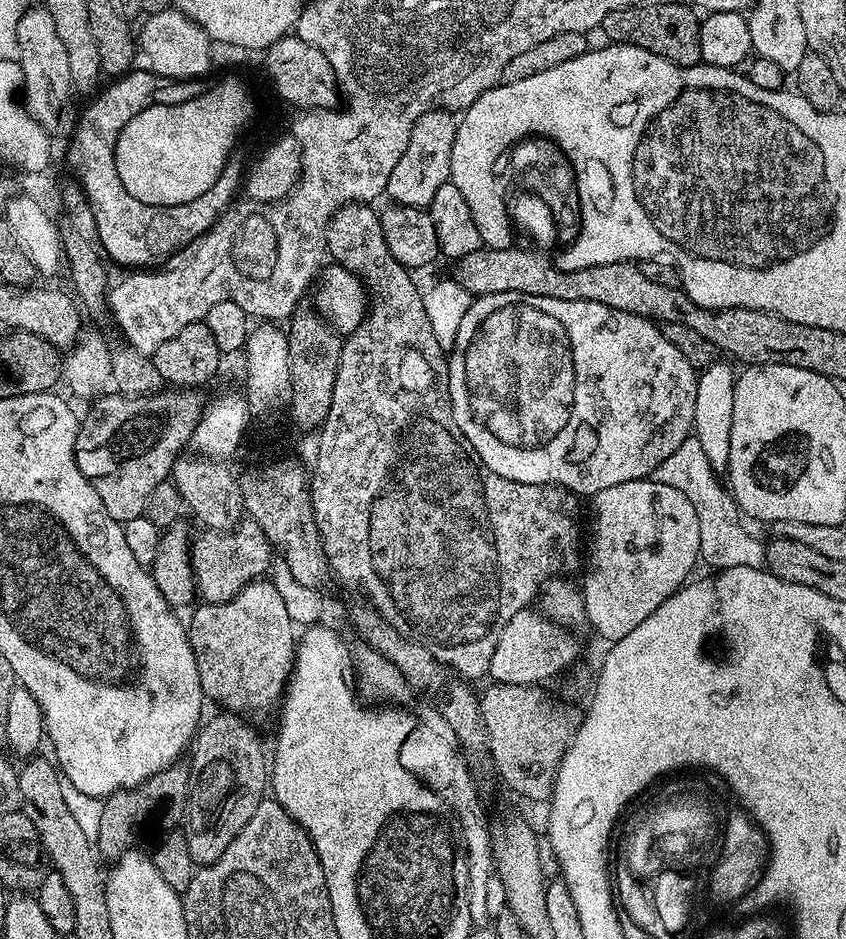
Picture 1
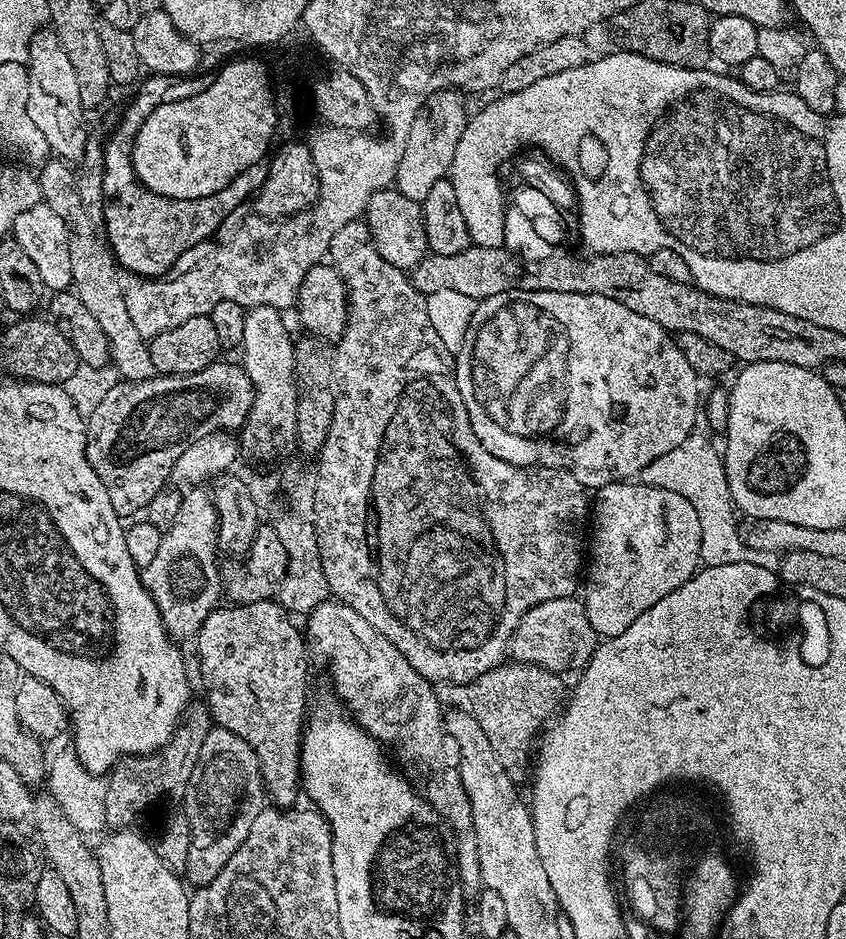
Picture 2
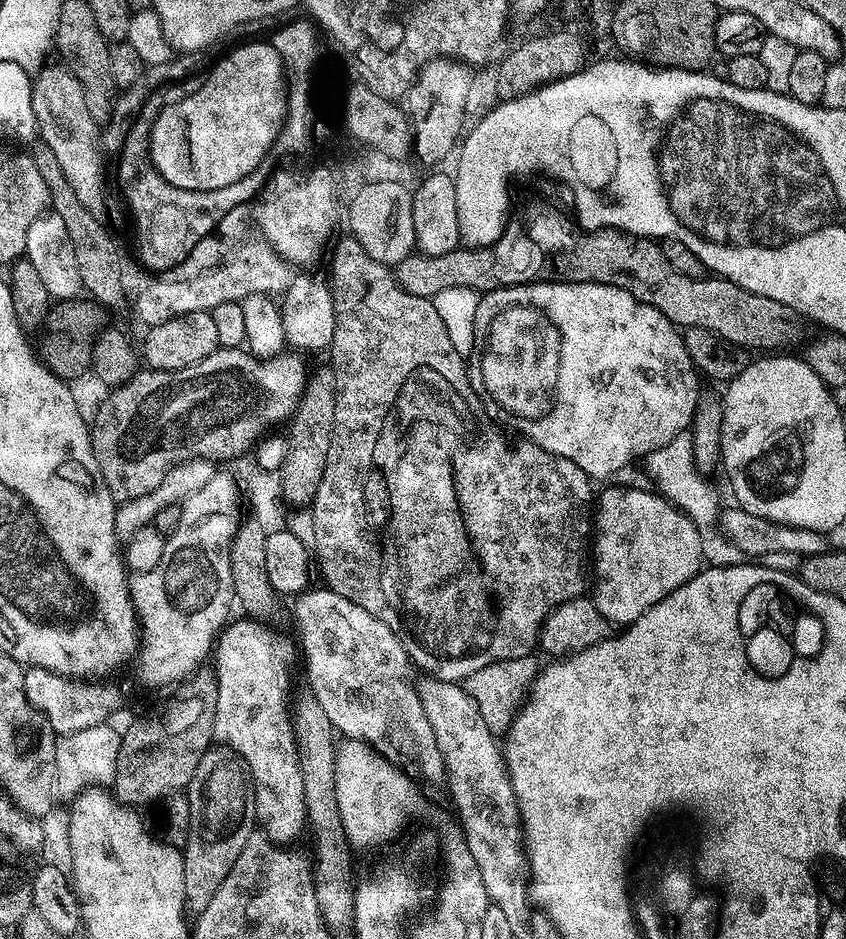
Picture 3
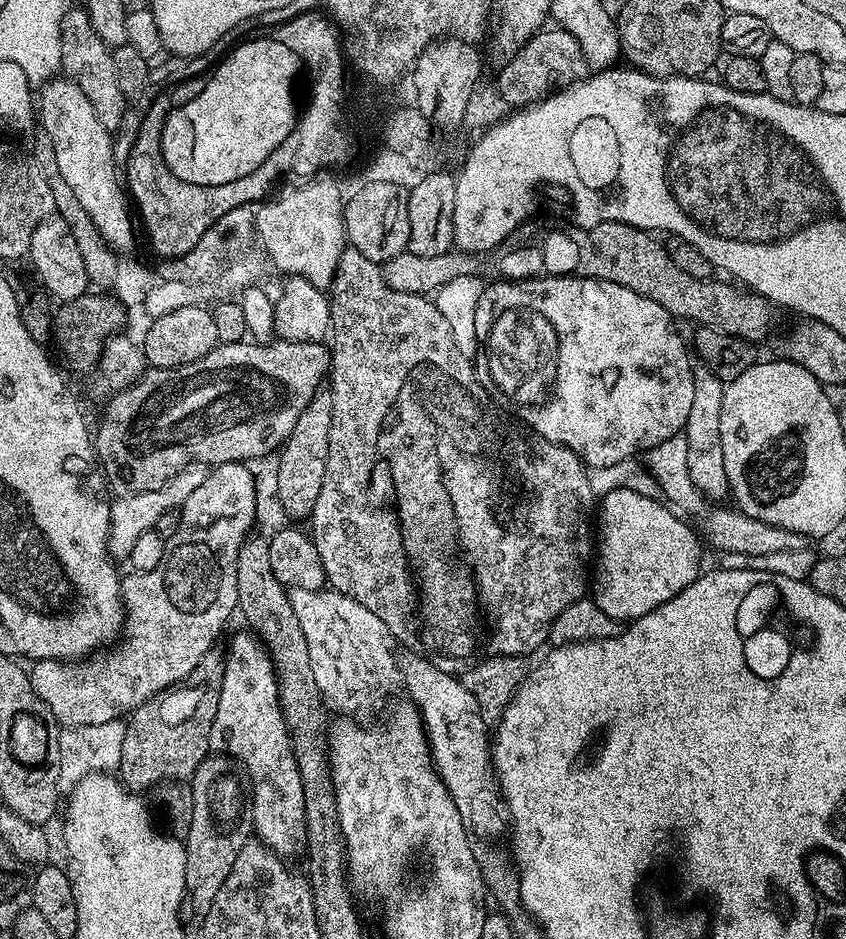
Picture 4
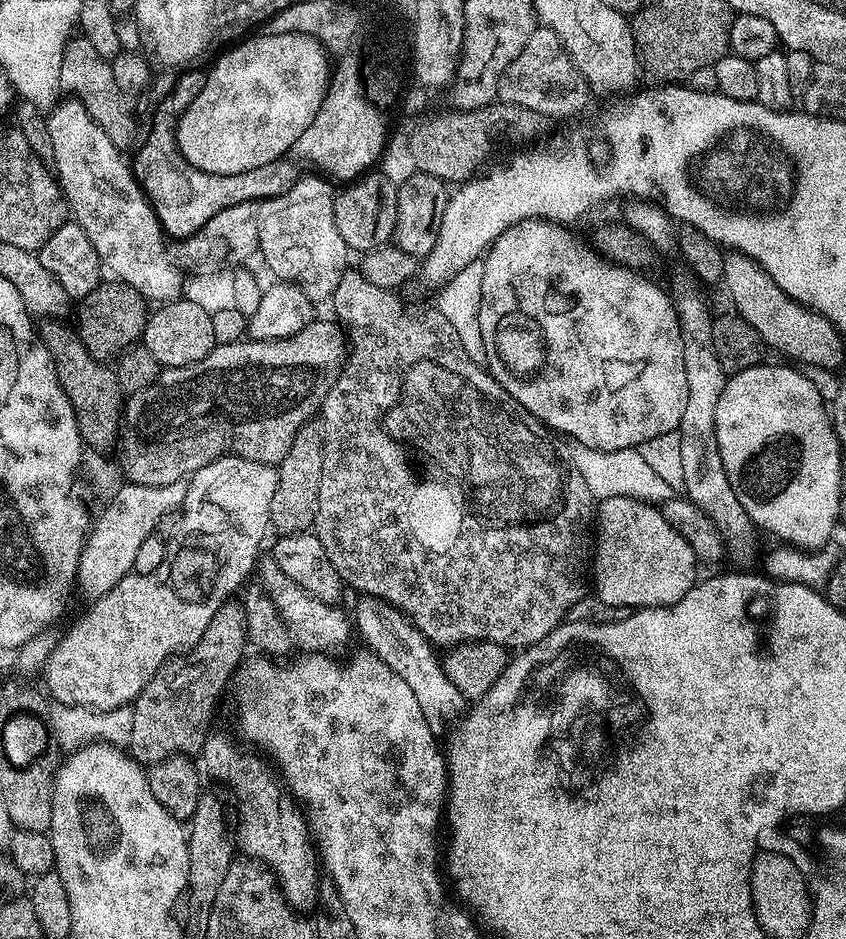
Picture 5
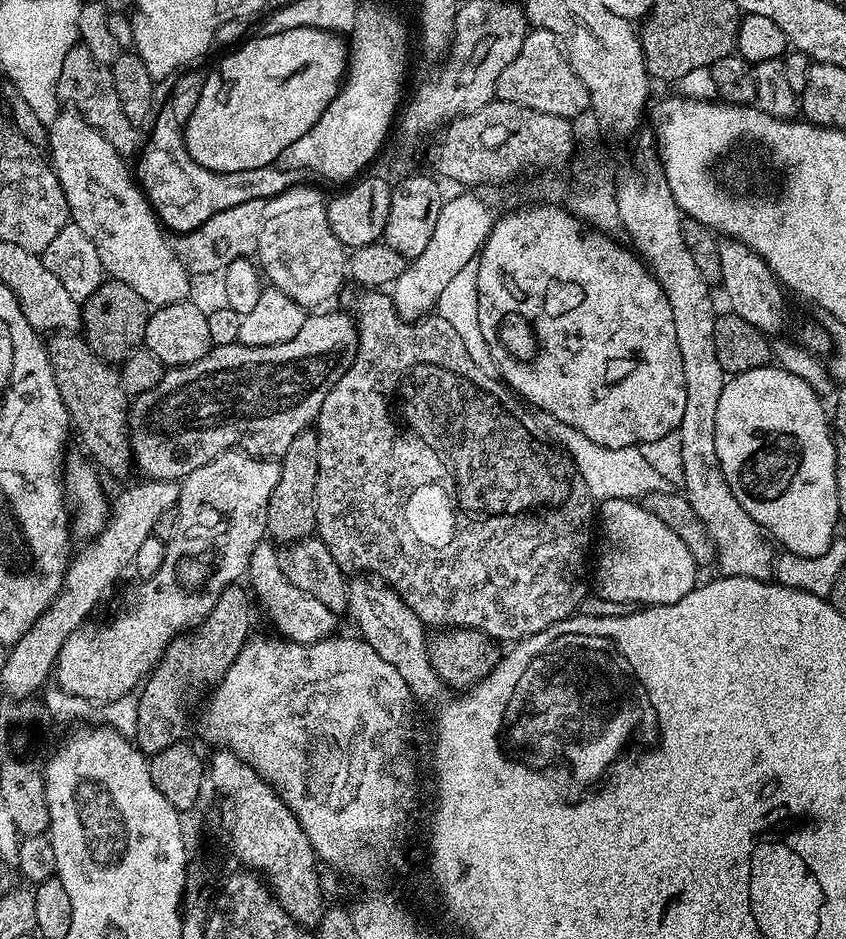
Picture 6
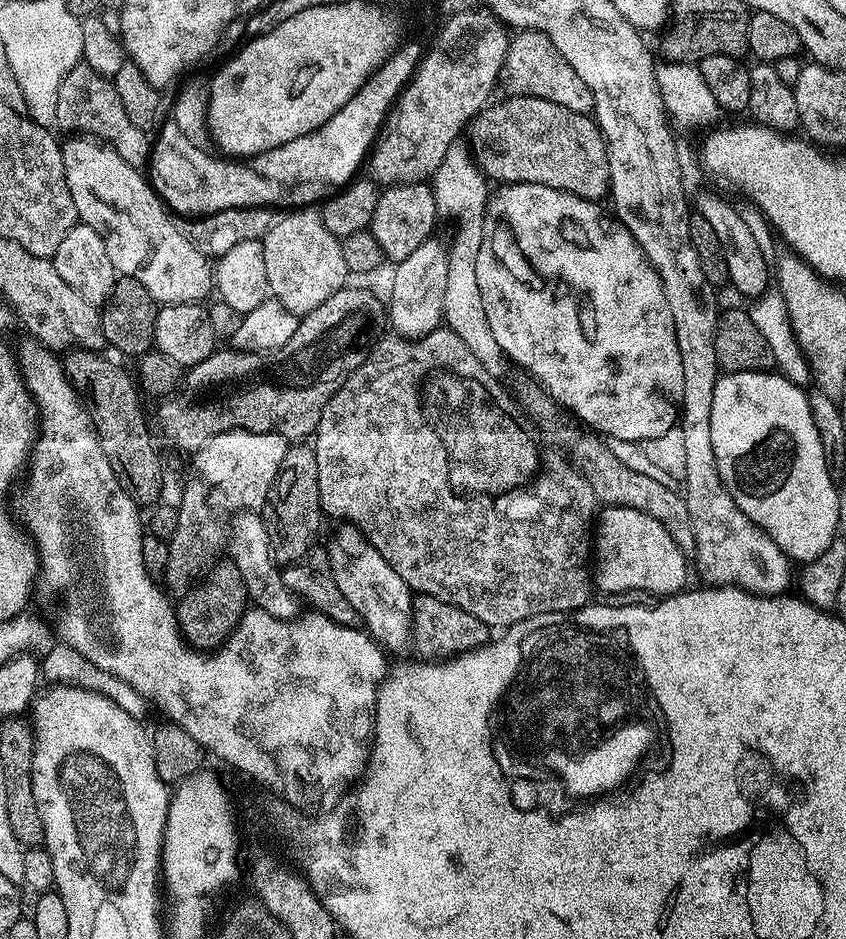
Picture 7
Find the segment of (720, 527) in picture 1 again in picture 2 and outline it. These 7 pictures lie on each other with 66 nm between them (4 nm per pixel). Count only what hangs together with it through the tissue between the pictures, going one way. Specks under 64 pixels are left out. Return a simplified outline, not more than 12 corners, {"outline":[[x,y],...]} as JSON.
{"outline":[[694,430],[640,471],[682,494],[702,526],[701,561],[760,560],[741,536],[724,457]]}

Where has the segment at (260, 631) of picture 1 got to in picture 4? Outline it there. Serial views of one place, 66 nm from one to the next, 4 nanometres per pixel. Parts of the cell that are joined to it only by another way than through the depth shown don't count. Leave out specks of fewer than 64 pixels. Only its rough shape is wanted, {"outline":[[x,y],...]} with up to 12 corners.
{"outline":[[243,630],[209,749],[248,771],[252,832],[291,858],[304,791],[275,664]]}

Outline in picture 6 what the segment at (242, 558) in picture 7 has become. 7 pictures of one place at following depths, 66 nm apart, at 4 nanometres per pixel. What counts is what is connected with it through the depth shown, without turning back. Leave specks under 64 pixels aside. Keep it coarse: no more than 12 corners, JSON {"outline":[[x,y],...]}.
{"outline":[[257,544],[246,573],[251,595],[283,639],[299,644],[337,631],[337,613],[298,590],[280,552]]}

